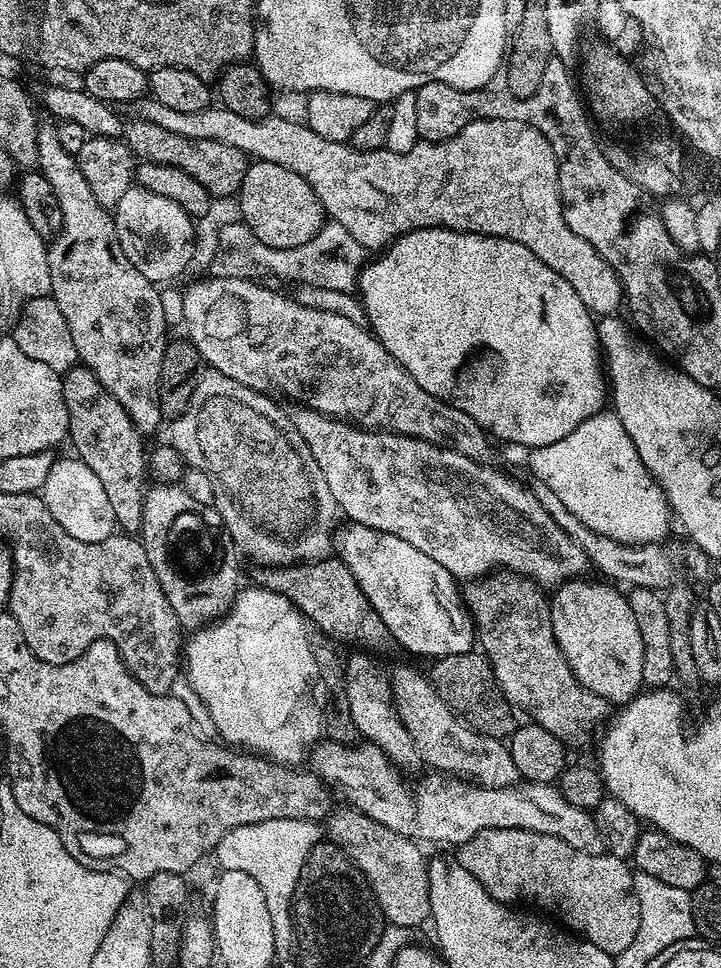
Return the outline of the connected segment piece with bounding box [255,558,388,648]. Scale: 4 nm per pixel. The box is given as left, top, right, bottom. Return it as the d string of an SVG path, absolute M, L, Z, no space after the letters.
M339 558L313 560L307 564L292 564L287 568L260 566L255 571L255 583L259 587L282 593L304 615L305 621L313 625L316 623L315 627L329 640L365 644L368 648L376 648L386 640L388 631L382 618L378 618L366 594L362 594L354 574L350 574L343 560Z

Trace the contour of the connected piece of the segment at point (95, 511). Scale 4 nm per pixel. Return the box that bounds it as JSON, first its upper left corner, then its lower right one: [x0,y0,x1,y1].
[40,458,117,543]

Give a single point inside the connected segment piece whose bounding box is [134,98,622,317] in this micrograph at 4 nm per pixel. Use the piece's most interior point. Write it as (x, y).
(499, 177)

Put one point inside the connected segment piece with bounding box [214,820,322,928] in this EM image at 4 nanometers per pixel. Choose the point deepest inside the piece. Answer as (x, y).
(273, 852)

